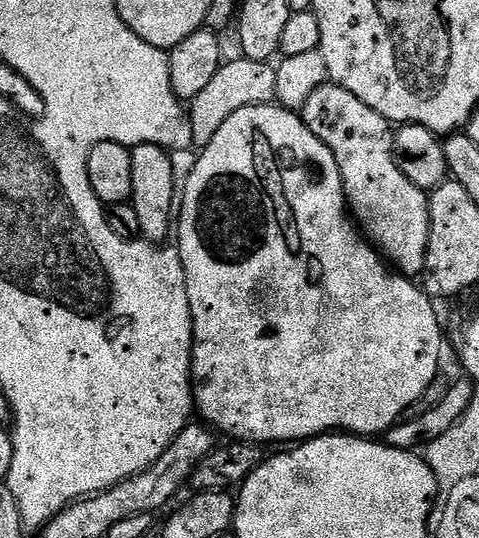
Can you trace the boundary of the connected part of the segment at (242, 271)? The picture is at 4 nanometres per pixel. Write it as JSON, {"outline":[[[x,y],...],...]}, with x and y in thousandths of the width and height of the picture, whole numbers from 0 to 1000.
{"outline":[[[587,195],[528,197],[505,201],[476,217],[443,262],[420,275],[382,362],[382,396],[367,409],[367,472],[380,480],[401,574],[405,753],[411,770],[418,768],[441,796],[480,809],[486,818],[541,827],[626,820],[697,797],[747,809],[797,809],[833,784],[862,745],[881,738],[894,716],[916,703],[923,608],[906,580],[908,558],[862,517],[816,500],[804,480],[760,442],[722,383],[710,307],[701,307],[693,277],[685,277],[685,270],[676,270],[676,262],[668,262],[668,255],[660,255],[660,247],[651,247],[612,204]]]}

